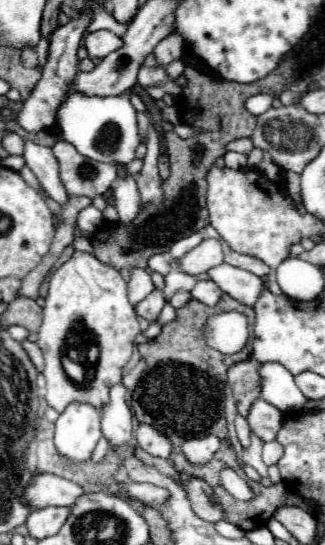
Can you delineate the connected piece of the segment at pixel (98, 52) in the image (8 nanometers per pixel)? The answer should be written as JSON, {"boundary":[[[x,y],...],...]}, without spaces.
{"boundary":[[[97,30],[85,36],[85,46],[87,46],[89,58],[105,58],[113,50],[121,48],[123,40],[109,30]]]}

